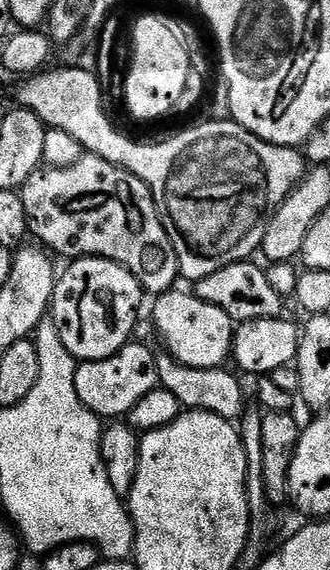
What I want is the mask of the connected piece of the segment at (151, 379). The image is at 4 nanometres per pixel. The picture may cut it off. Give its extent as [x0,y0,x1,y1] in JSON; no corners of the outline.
[75,341,159,421]

